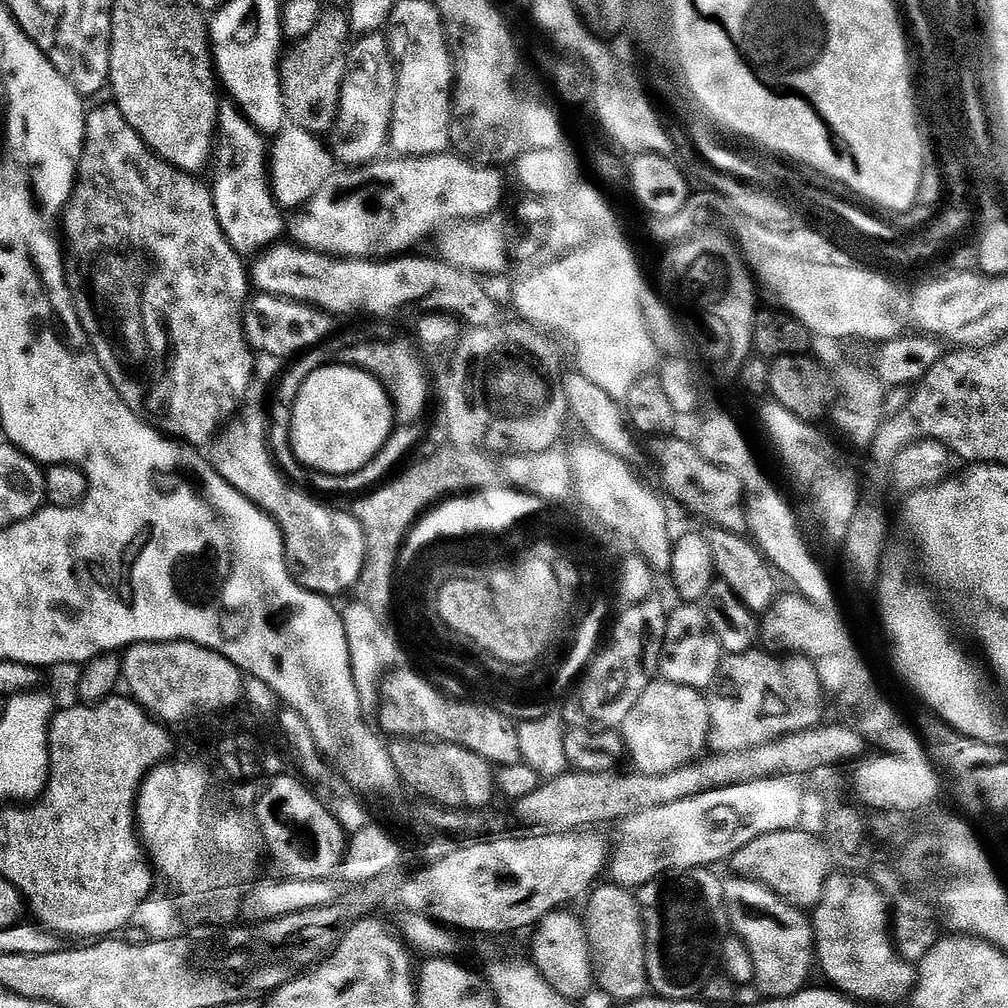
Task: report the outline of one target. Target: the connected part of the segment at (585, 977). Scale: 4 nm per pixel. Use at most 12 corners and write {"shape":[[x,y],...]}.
{"shape":[[549,912],[535,925],[531,963],[558,994],[593,991],[579,915]]}

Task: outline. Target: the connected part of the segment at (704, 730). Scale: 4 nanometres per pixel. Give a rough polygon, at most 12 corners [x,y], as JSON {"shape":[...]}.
{"shape":[[657,679],[618,727],[631,767],[661,776],[705,751],[697,689]]}

